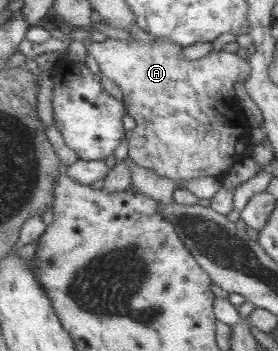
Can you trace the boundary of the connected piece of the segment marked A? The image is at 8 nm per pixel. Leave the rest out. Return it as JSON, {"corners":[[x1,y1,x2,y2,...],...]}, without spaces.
{"corners":[[166,37,154,38,153,43,131,42,114,38,104,42,88,42,87,49,97,61,101,74,121,86,123,102,136,126,127,130,128,156,140,166,149,168,162,178,171,178,177,186,187,180,216,176,222,178,234,164,242,161,249,145,254,144,253,129,247,116,242,114,242,104,236,94,236,84,245,83,252,75,250,57,242,51,212,51,200,60,188,60,183,53,185,46]]}

